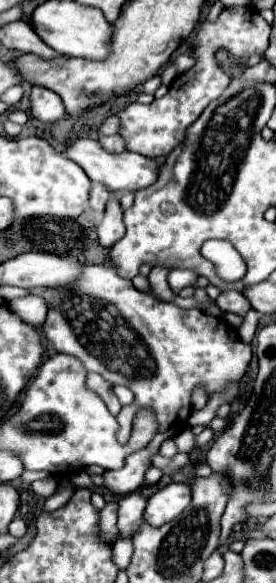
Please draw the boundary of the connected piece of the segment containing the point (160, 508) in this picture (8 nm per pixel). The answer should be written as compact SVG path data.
M170 483L168 487L156 491L146 503L146 521L160 527L180 515L192 501L192 489L188 483Z

